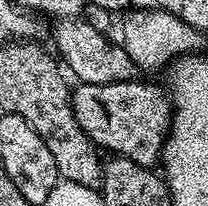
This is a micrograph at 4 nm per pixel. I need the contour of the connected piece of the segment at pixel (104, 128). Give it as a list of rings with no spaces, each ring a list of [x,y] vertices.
[[[143,79],[106,85],[78,84],[72,90],[73,110],[79,127],[97,146],[98,150],[126,157],[135,163],[153,167],[162,160],[165,139],[173,123],[171,98],[164,88],[148,85]]]

